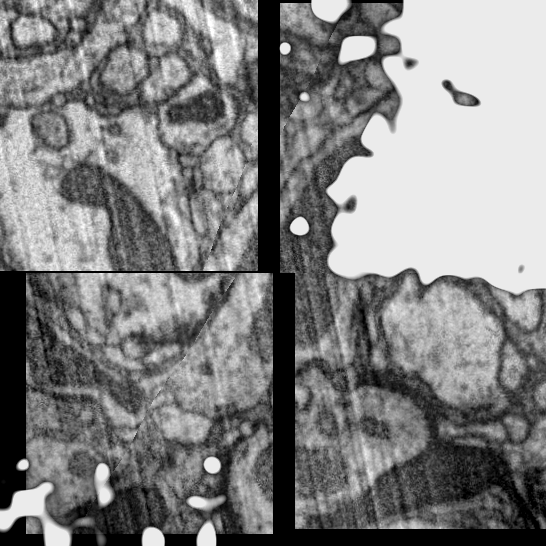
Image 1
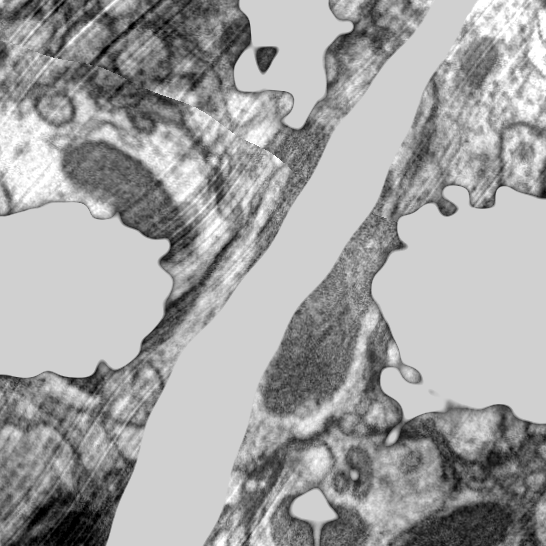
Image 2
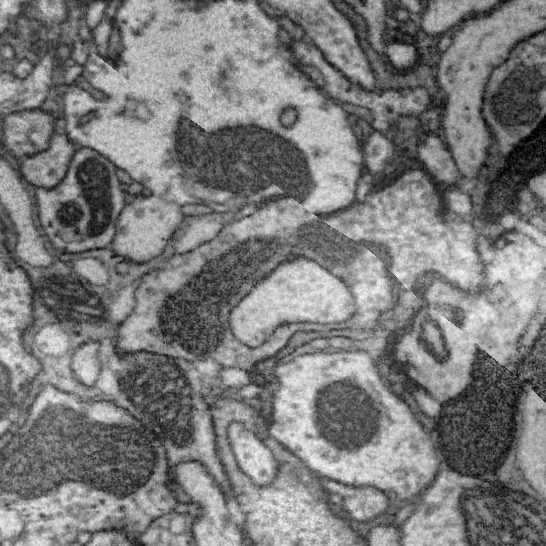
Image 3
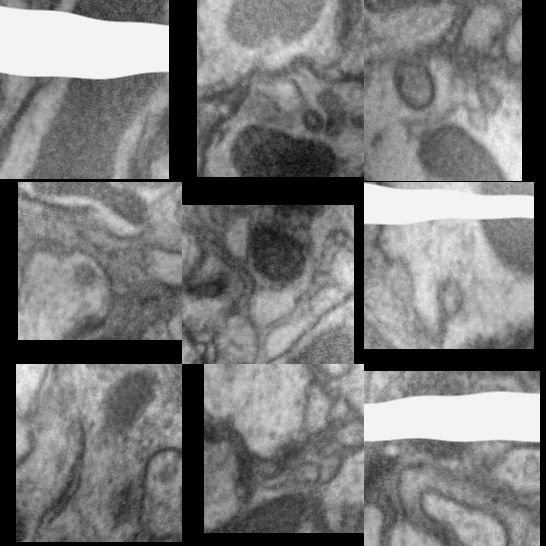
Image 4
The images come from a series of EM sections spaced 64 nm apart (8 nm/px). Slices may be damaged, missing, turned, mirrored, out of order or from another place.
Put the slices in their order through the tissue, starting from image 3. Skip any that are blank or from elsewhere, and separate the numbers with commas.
3, 1, 4, 2

